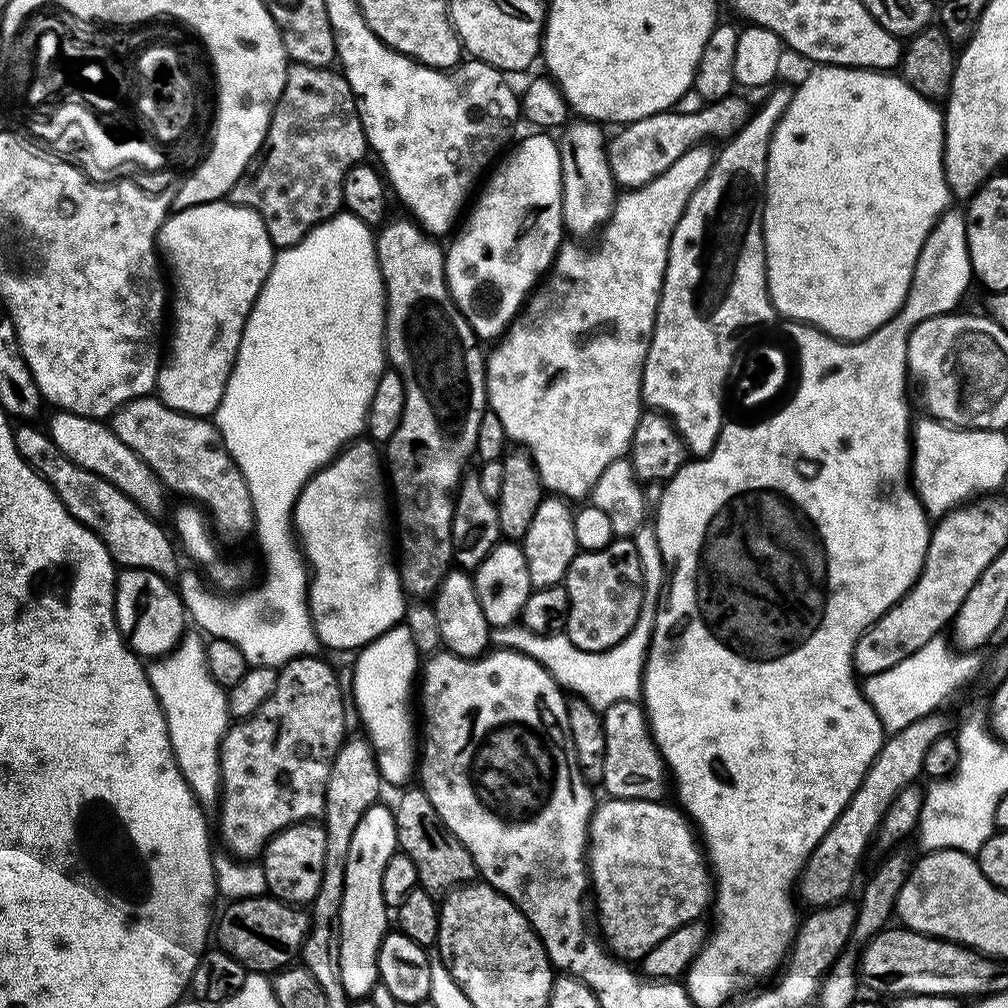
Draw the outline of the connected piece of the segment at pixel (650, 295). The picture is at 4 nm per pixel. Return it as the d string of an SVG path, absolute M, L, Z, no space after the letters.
M704 142L693 145L669 169L658 174L652 181L646 182L639 188L621 191L617 195L616 207L612 209L612 216L609 217L608 223L599 233L598 239L600 241L597 242L596 248L579 248L576 244L568 244L569 242L561 243L560 250L556 253L556 258L552 262L546 279L524 301L520 315L509 324L503 336L495 341L494 347L496 349L492 353L490 351L487 353L484 365L484 390L487 407L490 409L491 415L493 412L497 422L504 427L505 434L516 443L513 445L523 445L528 455L532 457L532 461L536 463L536 469L545 489L557 497L567 498L572 502L580 499L583 501L591 493L592 486L596 484L602 470L606 470L606 466L610 466L610 462L621 459L632 445L634 430L638 426L638 420L642 413L642 397L640 395L642 374L644 373L648 347L652 341L652 331L656 325L656 311L660 305L660 291L664 285L664 271L668 265L668 247L672 241L674 230L678 226L678 218L682 218L682 214L686 210L686 202L690 202L694 190L703 182L706 174L710 174L712 169L714 152L707 146L709 145Z

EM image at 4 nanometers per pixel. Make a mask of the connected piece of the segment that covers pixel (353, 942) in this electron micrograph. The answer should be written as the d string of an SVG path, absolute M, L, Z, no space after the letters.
M378 802L374 806L370 806L370 810L366 810L366 814L362 814L362 818L358 821L358 826L354 826L354 838L350 838L350 854L346 858L346 890L342 894L342 914L340 915L340 941L342 942L342 986L346 986L346 994L352 1000L362 1000L373 995L372 991L378 988L379 976L379 946L381 946L384 936L390 931L390 910L386 906L386 902L382 898L382 870L386 870L386 862L394 853L398 851L396 842L396 814L391 807L388 808L384 802Z

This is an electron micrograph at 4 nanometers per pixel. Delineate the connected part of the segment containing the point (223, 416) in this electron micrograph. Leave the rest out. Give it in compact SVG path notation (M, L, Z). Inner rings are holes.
M337 214L328 221L324 221L318 227L303 237L294 247L279 249L273 257L270 274L266 282L261 286L258 298L248 315L248 321L244 327L244 333L238 346L236 361L232 367L230 378L226 382L226 390L222 394L222 402L214 413L214 423L224 439L224 449L234 458L234 462L242 470L246 478L246 486L252 495L252 505L256 522L254 536L260 539L260 548L264 551L264 581L253 586L249 592L241 591L241 596L221 594L213 590L203 579L199 580L194 573L188 570L181 571L178 577L178 591L180 601L184 604L187 619L192 620L205 632L205 637L214 640L229 640L242 650L246 662L253 668L275 668L277 670L290 663L299 656L311 656L317 651L318 641L316 631L312 629L312 616L308 612L308 581L309 569L306 561L294 539L294 525L291 521L292 510L296 506L296 500L300 497L300 491L304 483L319 472L324 465L339 456L342 449L353 443L365 431L368 423L368 407L370 398L374 398L374 386L378 386L378 378L386 370L386 353L384 350L384 279L380 273L380 267L376 261L376 242L373 229L363 223L358 217L351 214ZM276 476L288 476L284 481L276 480Z

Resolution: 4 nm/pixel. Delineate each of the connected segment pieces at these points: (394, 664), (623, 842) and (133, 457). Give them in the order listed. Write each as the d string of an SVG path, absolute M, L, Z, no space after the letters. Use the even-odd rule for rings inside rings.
M397 626L386 630L386 634L382 634L378 638L374 638L365 644L363 648L359 649L355 653L356 660L354 659L354 670L353 670L353 698L356 700L357 714L360 715L360 723L362 725L363 731L366 730L366 739L369 744L372 745L372 752L376 755L376 765L380 771L380 779L385 785L388 784L400 784L399 786L404 786L409 783L408 780L413 779L414 773L418 768L418 724L412 721L412 712L414 716L414 685L418 680L418 660L416 664L416 659L418 659L418 653L416 647L414 646L414 638L410 638L410 630L406 626Z
M605 799L605 804L597 803L595 805L592 821L588 824L588 850L586 853L586 867L590 877L591 895L596 895L596 912L600 915L600 928L603 939L607 947L619 959L625 962L640 962L644 956L666 938L666 934L674 934L683 924L690 924L701 919L700 915L704 912L704 907L709 907L710 897L714 892L714 884L710 879L710 869L707 859L702 851L702 845L694 835L693 825L687 816L679 807L666 804L659 800L622 800L622 799Z
M55 411L47 431L52 441L76 465L88 469L116 486L140 508L146 510L149 516L161 517L168 498L166 489L149 466L116 434L111 427L100 420L88 416L75 415L72 412Z

